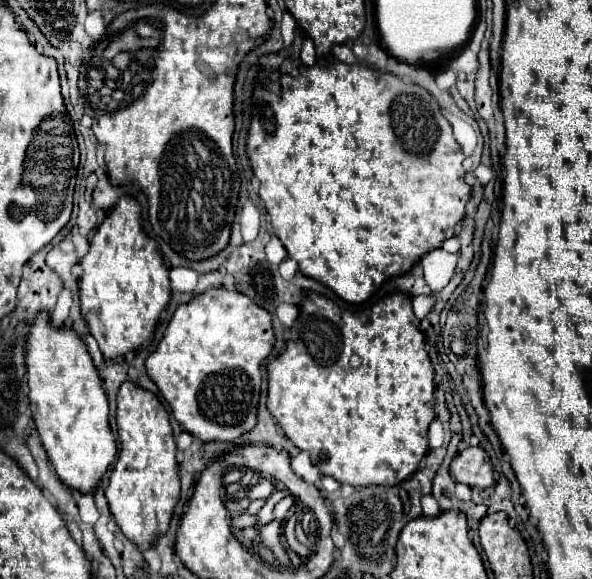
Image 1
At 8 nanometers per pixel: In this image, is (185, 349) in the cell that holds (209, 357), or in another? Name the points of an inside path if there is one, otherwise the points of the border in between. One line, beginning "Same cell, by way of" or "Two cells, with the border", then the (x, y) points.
Same cell, by way of (186, 348)

